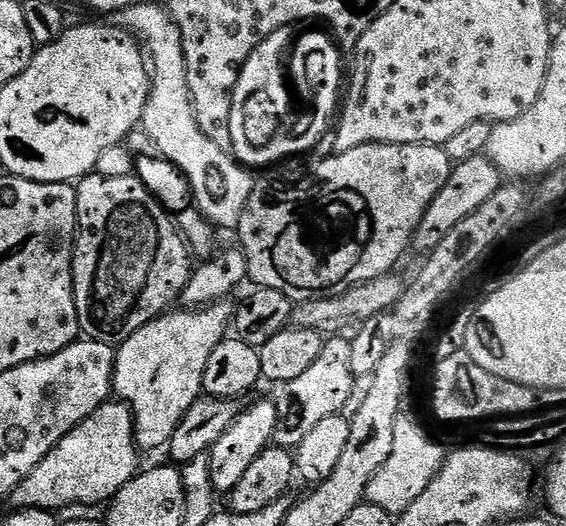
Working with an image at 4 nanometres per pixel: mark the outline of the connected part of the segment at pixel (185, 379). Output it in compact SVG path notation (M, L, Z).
M220 301L210 307L172 310L118 344L113 391L130 407L135 418L135 443L144 452L166 448L185 413L204 394L205 365L213 349L228 334L233 319L233 307L229 304Z

